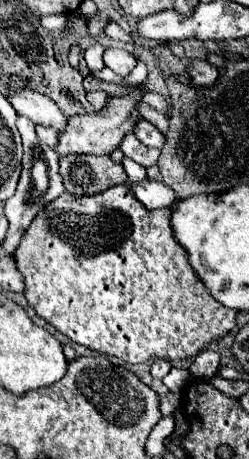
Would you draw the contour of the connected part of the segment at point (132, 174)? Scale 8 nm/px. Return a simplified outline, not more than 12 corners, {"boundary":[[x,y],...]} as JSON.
{"boundary":[[124,157],[122,165],[128,179],[144,179],[146,169]]}

